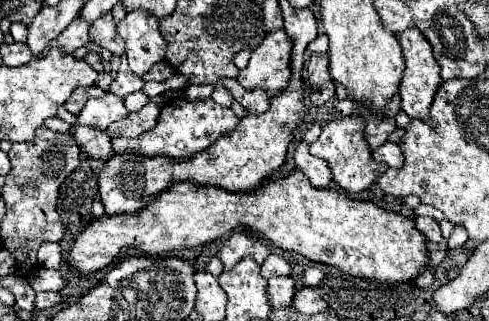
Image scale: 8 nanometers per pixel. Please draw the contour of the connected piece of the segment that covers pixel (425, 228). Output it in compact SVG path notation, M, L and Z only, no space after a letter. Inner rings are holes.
M418 216L416 220L416 228L430 240L430 242L442 242L442 234L440 234L440 226L438 226L438 222L436 220L432 220L432 218L422 218L422 216Z

